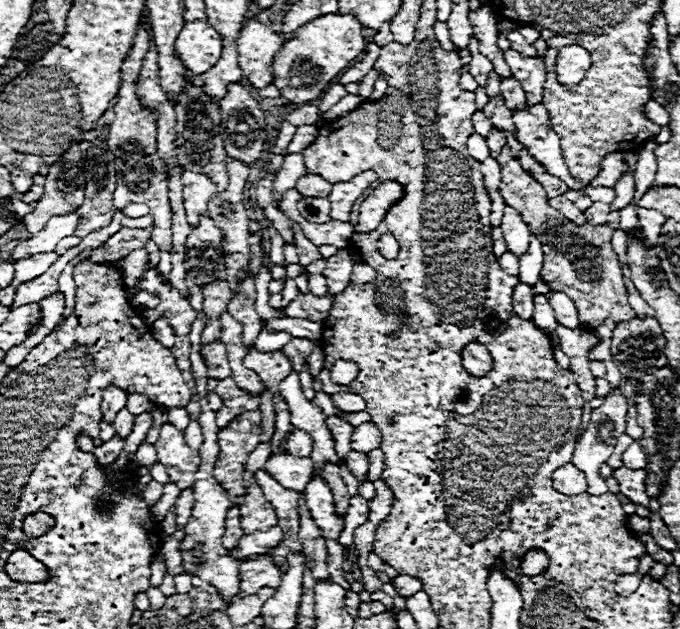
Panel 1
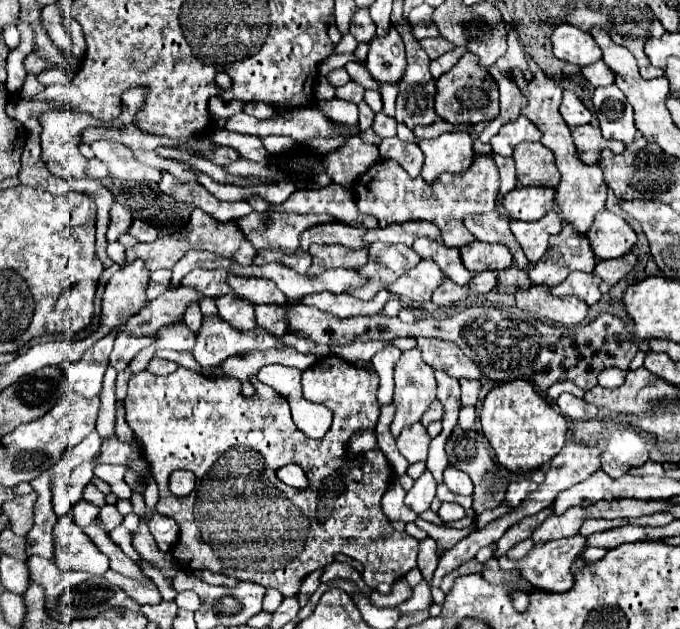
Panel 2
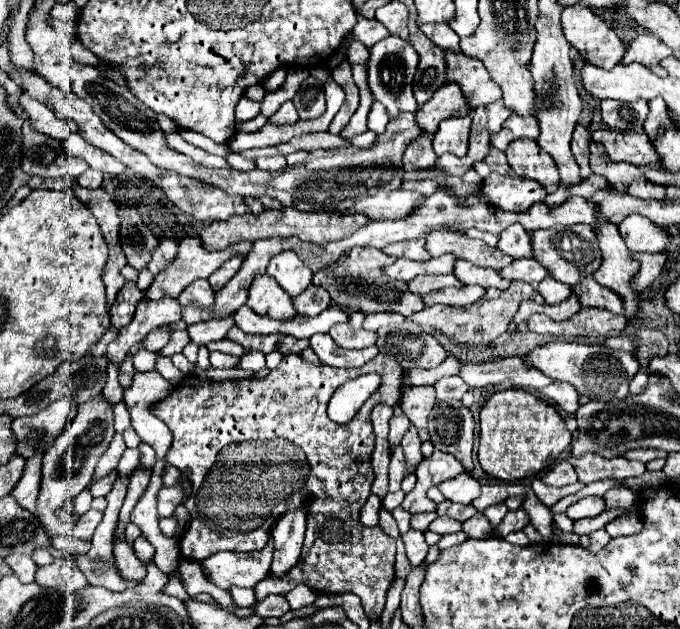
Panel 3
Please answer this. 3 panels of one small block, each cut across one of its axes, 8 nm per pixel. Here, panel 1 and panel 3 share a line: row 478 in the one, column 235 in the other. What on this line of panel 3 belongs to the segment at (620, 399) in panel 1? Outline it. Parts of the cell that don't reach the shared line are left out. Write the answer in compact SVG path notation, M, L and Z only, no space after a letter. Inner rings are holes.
M230 588L230 596L234 600L236 606L252 606L256 604L256 598L254 598L254 590L252 588Z

